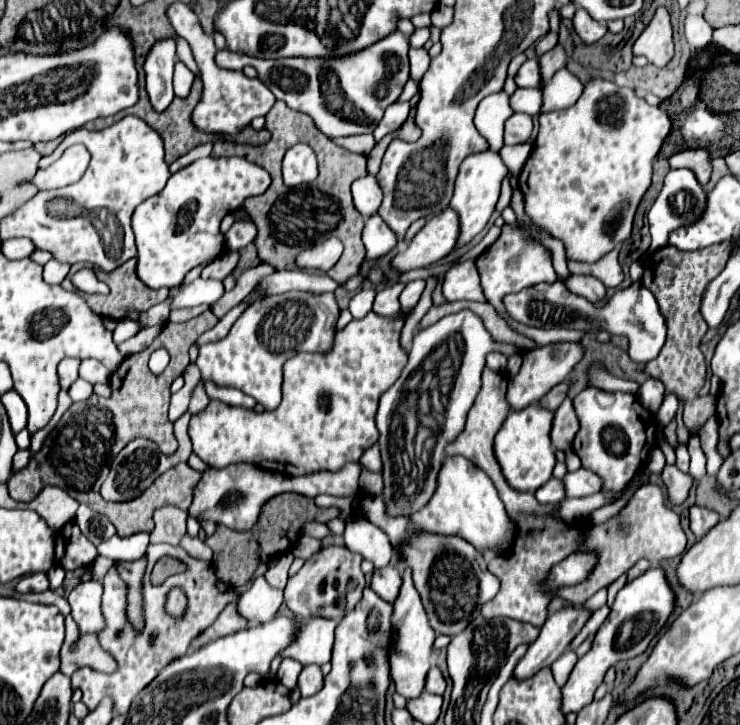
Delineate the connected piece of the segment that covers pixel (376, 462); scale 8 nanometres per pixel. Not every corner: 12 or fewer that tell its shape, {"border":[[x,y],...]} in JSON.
{"border":[[379,447],[369,449],[361,459],[369,471],[381,471]]}

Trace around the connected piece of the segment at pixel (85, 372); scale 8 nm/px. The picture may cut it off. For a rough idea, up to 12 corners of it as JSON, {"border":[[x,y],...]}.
{"border":[[95,359],[81,361],[79,377],[109,383],[111,373]]}

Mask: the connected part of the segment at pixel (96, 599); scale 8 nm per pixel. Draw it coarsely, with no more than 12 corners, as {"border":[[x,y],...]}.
{"border":[[99,581],[71,591],[71,615],[85,633],[103,627]]}

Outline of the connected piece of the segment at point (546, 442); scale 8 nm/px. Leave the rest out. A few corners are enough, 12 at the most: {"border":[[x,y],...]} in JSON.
{"border":[[511,411],[495,437],[507,483],[537,491],[551,479],[553,411]]}

